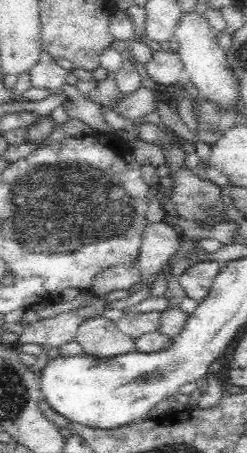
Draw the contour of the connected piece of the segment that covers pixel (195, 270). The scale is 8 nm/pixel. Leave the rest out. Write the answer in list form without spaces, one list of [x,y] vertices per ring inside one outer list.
[[[192,262],[191,266],[179,277],[179,283],[187,297],[202,302],[208,296],[221,268],[222,264],[217,262]]]

